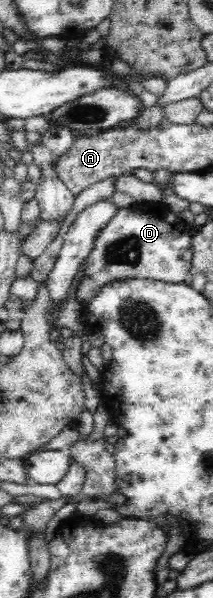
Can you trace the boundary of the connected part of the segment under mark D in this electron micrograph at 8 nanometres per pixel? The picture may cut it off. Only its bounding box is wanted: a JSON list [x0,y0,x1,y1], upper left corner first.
[75,202,194,305]

